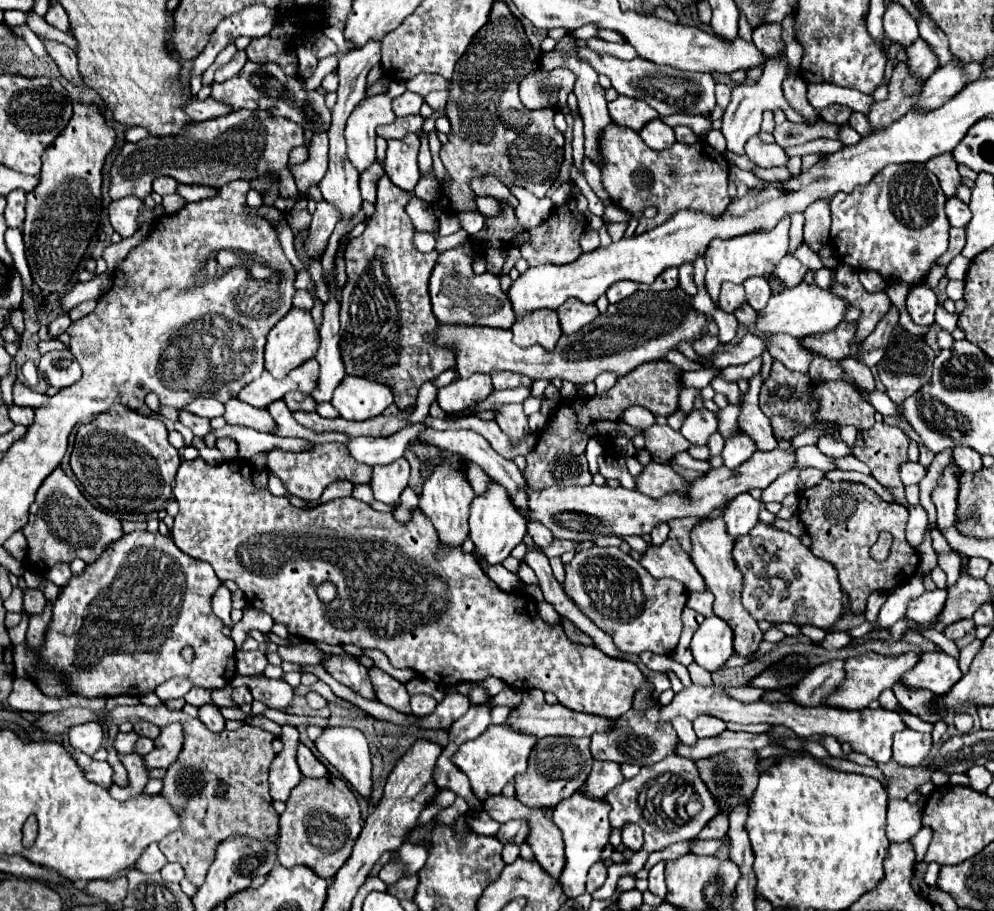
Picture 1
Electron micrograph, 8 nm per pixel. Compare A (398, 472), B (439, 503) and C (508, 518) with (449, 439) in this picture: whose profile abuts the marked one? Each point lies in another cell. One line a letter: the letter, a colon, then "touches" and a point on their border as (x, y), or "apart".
A: apart
B: touches (458, 453)
C: touches (511, 500)

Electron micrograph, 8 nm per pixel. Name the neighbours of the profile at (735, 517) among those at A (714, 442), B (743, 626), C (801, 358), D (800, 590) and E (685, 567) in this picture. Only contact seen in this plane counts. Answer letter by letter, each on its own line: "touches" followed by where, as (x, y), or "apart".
A: apart
B: touches (726, 529)
C: apart
D: touches (748, 532)
E: apart

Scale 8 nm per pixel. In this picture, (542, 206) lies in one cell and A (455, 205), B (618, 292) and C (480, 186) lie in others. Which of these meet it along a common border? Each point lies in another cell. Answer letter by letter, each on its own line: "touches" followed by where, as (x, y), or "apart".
A: touches (528, 191)
B: apart
C: touches (515, 197)

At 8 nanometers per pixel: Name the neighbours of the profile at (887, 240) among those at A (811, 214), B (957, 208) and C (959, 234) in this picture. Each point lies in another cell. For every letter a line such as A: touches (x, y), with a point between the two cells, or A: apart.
A: touches (830, 221)
B: touches (946, 214)
C: touches (948, 244)

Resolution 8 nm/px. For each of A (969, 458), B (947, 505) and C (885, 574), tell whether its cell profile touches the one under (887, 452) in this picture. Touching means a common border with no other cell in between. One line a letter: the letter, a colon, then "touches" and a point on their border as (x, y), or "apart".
A: apart
B: apart
C: touches (901, 504)

